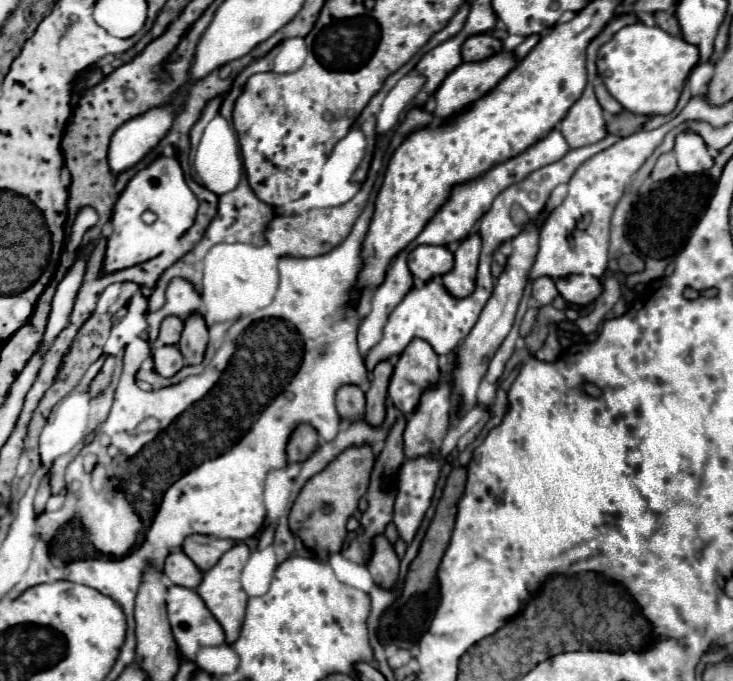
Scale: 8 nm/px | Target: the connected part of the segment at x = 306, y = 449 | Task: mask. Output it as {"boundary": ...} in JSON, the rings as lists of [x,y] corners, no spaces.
{"boundary":[[[298,424],[296,430],[290,434],[286,452],[288,462],[304,462],[318,444],[318,432],[310,424]]]}

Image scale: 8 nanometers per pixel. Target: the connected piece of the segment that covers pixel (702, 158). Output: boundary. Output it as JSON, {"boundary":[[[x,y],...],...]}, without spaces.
{"boundary":[[[684,130],[676,136],[674,154],[678,158],[678,168],[684,174],[698,174],[714,164],[712,156],[706,150],[704,140],[692,130]]]}

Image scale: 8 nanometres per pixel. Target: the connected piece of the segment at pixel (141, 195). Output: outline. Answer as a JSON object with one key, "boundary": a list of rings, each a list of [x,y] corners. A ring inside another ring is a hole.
{"boundary":[[[160,156],[148,168],[140,170],[120,194],[114,214],[112,214],[112,236],[108,238],[104,272],[116,272],[130,268],[134,264],[142,264],[150,258],[156,258],[164,252],[166,246],[174,244],[192,224],[198,212],[198,200],[192,190],[184,182],[182,168],[176,158]],[[152,210],[158,218],[154,224],[144,224],[142,214]]]}

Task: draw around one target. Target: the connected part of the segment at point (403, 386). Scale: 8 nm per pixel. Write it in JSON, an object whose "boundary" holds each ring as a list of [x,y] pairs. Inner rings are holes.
{"boundary":[[[414,338],[400,354],[390,378],[388,396],[394,406],[404,414],[412,414],[418,404],[418,396],[438,380],[438,372],[438,356],[432,346],[426,340]]]}

